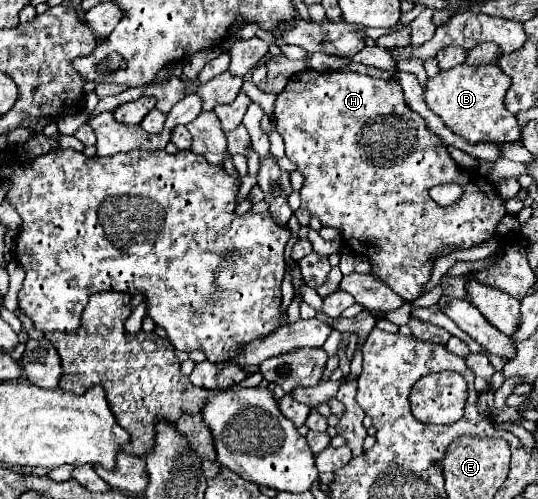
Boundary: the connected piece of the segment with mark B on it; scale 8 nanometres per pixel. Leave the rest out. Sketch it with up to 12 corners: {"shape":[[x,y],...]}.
{"shape":[[462,63],[428,79],[424,101],[466,141],[520,135],[510,77]]}

